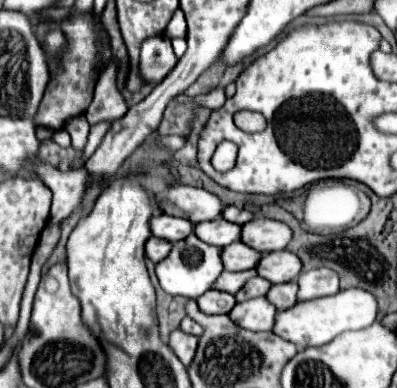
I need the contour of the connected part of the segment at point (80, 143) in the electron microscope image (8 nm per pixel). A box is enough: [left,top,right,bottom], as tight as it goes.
[64,114,88,150]

